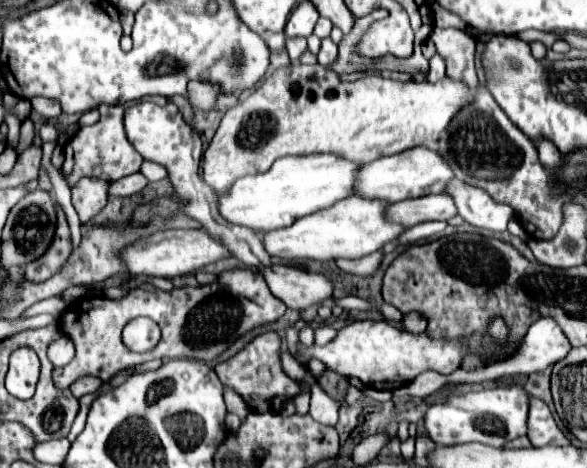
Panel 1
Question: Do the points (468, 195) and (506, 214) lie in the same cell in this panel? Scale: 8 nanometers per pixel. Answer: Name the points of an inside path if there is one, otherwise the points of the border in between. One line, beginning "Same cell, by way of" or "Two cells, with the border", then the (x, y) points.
Same cell, by way of (482, 210)

